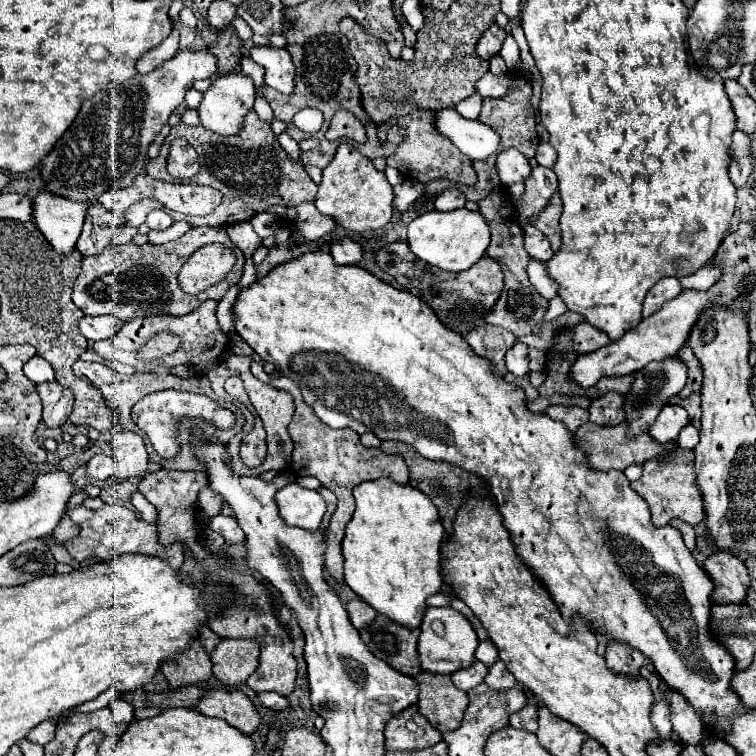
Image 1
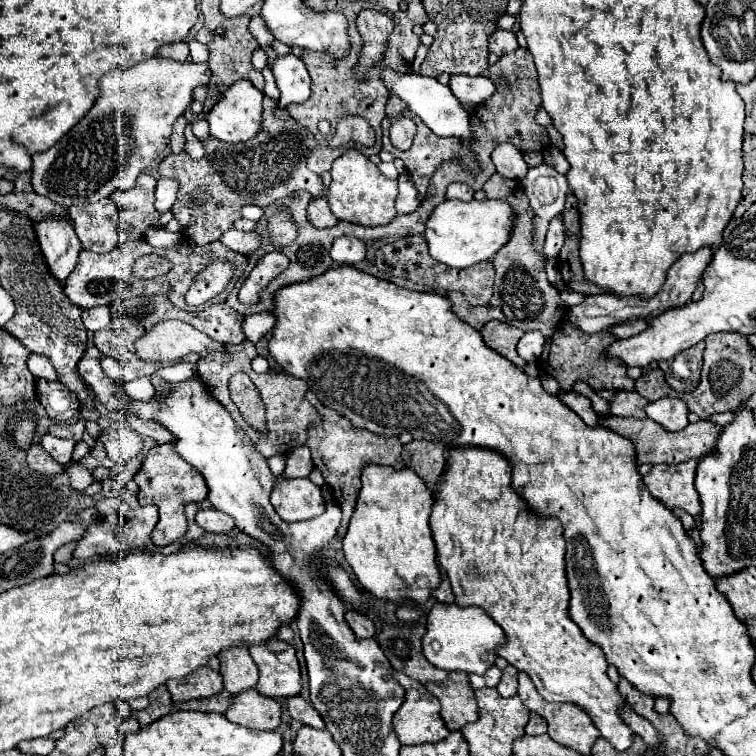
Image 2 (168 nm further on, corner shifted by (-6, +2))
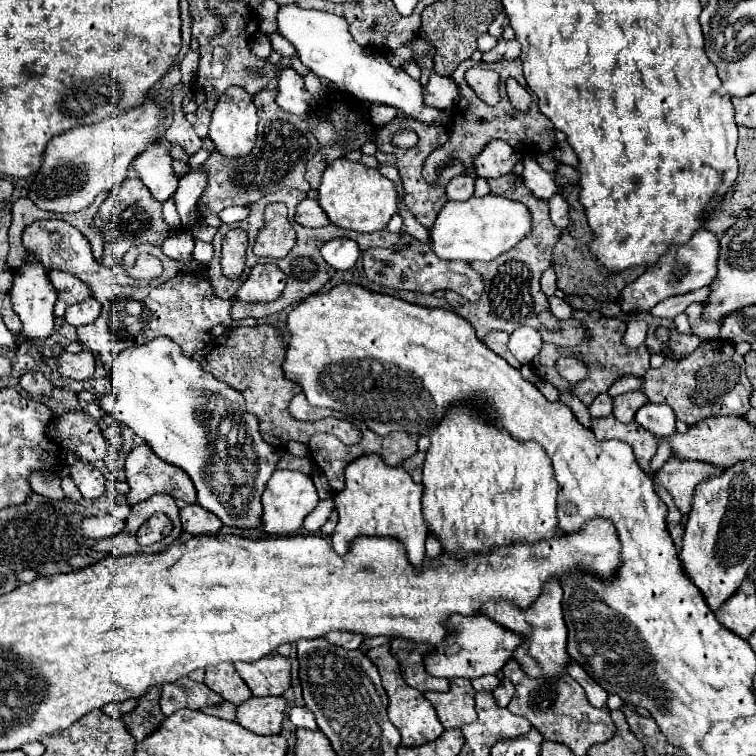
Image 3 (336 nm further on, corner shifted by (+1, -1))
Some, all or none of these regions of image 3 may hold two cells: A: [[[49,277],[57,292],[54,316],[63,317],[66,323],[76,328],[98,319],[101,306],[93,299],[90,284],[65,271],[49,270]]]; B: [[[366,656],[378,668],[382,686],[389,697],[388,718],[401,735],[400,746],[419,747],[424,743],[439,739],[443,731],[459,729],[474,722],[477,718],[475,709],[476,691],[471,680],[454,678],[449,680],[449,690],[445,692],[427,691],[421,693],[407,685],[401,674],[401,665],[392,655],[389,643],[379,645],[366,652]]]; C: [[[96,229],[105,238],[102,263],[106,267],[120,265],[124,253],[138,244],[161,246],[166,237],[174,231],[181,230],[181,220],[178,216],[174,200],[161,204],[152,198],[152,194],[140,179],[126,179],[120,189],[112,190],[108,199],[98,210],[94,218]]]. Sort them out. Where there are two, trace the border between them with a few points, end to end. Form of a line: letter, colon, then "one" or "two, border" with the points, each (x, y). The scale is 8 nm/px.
A: two, border (92, 298), (85, 298), (81, 302), (72, 304), (63, 316)
B: two, border (423, 694), (433, 707), (439, 723), (445, 729)
C: two, border (162, 204), (161, 216), (174, 230)

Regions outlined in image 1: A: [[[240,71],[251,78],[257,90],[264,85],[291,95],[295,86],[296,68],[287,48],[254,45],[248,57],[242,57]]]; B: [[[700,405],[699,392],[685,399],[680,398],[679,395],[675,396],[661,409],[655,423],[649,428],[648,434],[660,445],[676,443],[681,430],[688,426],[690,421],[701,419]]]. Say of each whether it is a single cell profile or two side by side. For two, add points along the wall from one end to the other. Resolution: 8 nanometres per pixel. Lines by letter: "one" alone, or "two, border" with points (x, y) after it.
A: two, border (248, 57), (261, 66), (264, 84)
B: two, border (670, 403), (680, 405), (686, 411), (690, 420)

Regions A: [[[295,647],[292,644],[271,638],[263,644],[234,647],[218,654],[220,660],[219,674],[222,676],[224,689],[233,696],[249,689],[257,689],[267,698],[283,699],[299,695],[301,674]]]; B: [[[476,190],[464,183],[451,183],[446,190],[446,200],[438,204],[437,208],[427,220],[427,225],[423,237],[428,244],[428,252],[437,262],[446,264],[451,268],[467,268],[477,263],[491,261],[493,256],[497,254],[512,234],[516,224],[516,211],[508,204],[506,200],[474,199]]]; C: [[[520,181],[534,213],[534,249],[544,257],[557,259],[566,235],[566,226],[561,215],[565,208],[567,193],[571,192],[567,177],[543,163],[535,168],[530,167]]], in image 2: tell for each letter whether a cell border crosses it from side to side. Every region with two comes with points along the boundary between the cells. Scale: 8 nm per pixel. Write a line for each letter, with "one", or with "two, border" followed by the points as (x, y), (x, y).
A: two, border (248, 647), (248, 654), (257, 668), (256, 688)
B: two, border (446, 199), (453, 198), (463, 201), (473, 199)
C: two, border (560, 216), (558, 215), (553, 218), (547, 226), (542, 253)

